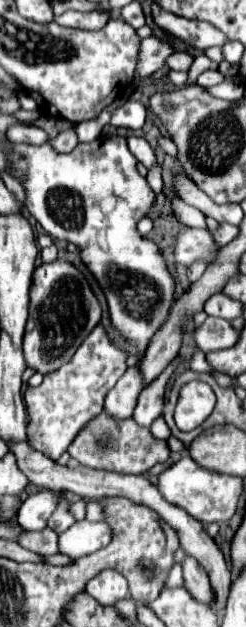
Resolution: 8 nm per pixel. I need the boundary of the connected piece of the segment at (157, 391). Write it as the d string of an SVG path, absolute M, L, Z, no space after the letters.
M175 356L175 358L171 360L171 364L169 364L151 384L147 384L147 386L141 390L137 408L135 408L135 412L133 412L135 422L139 422L139 424L143 424L145 428L149 428L151 422L153 422L157 416L161 416L161 412L163 412L163 398L165 398L165 386L167 386L167 382L169 382L171 374L181 366L181 362L183 362L183 356Z

